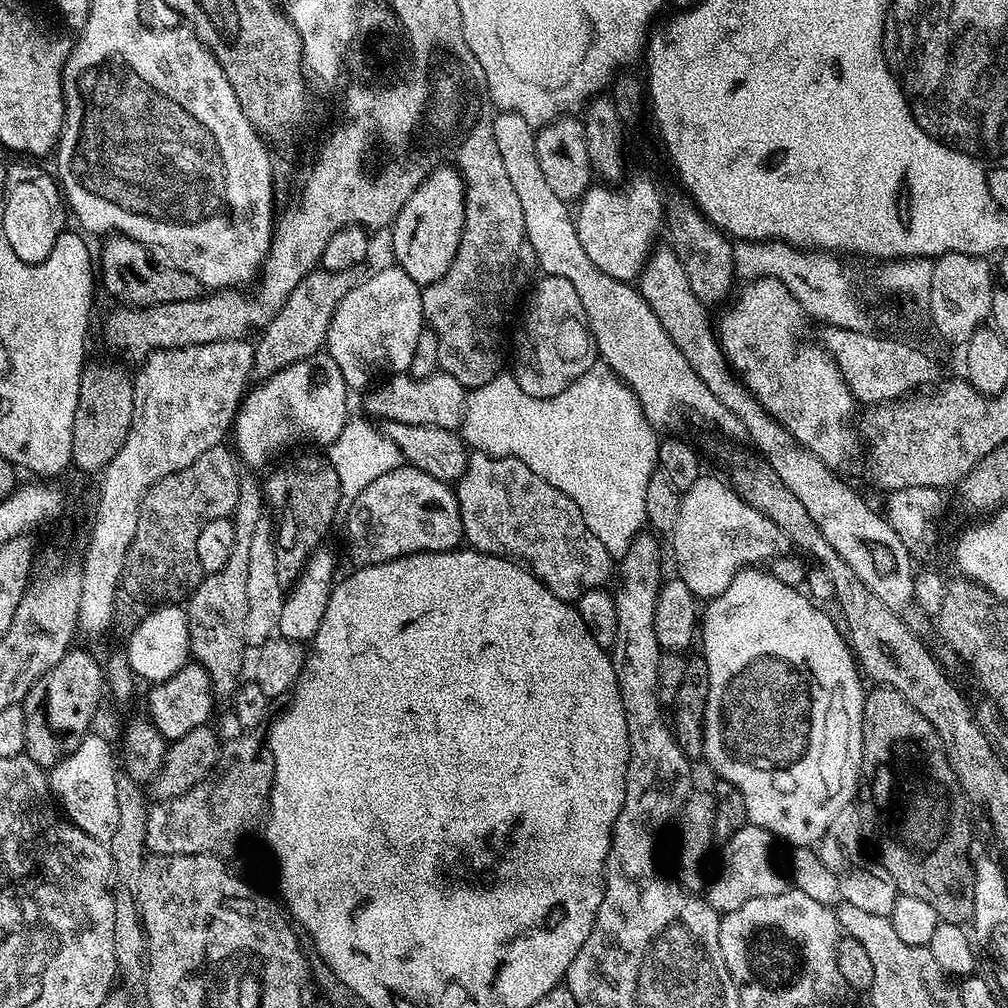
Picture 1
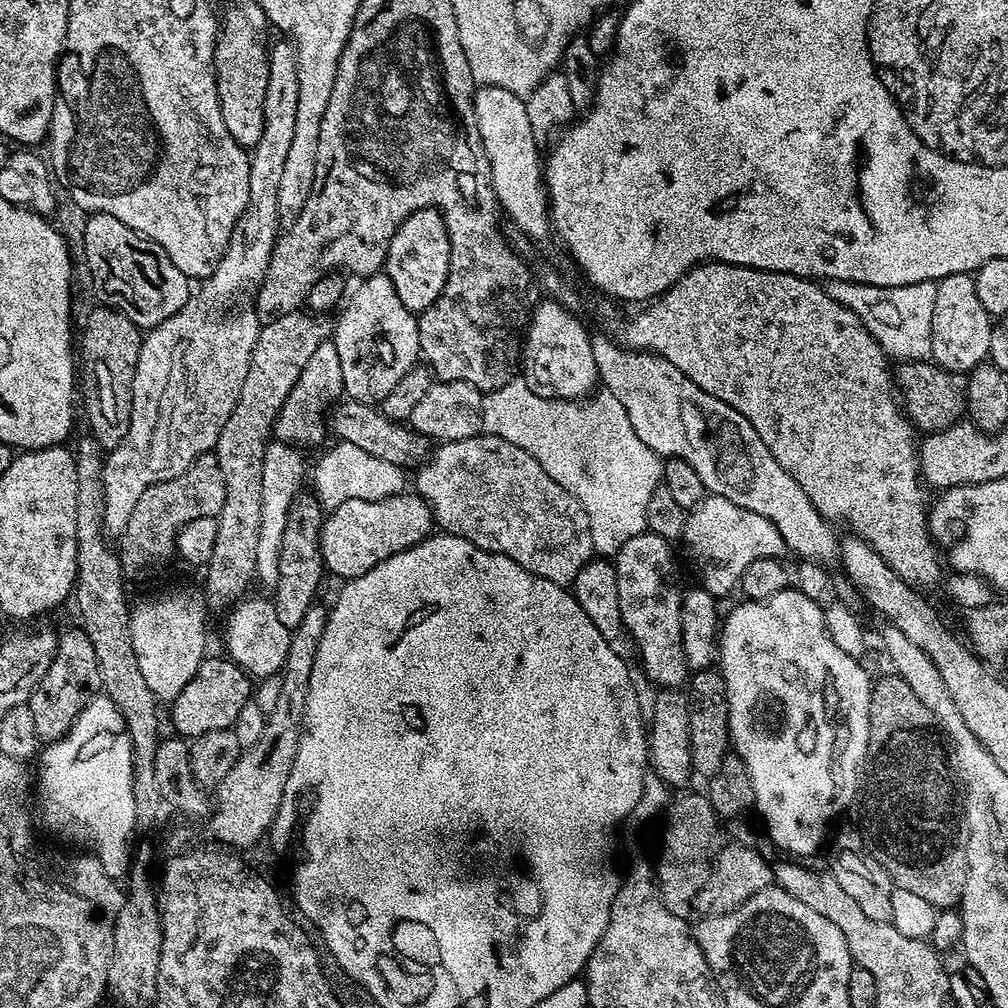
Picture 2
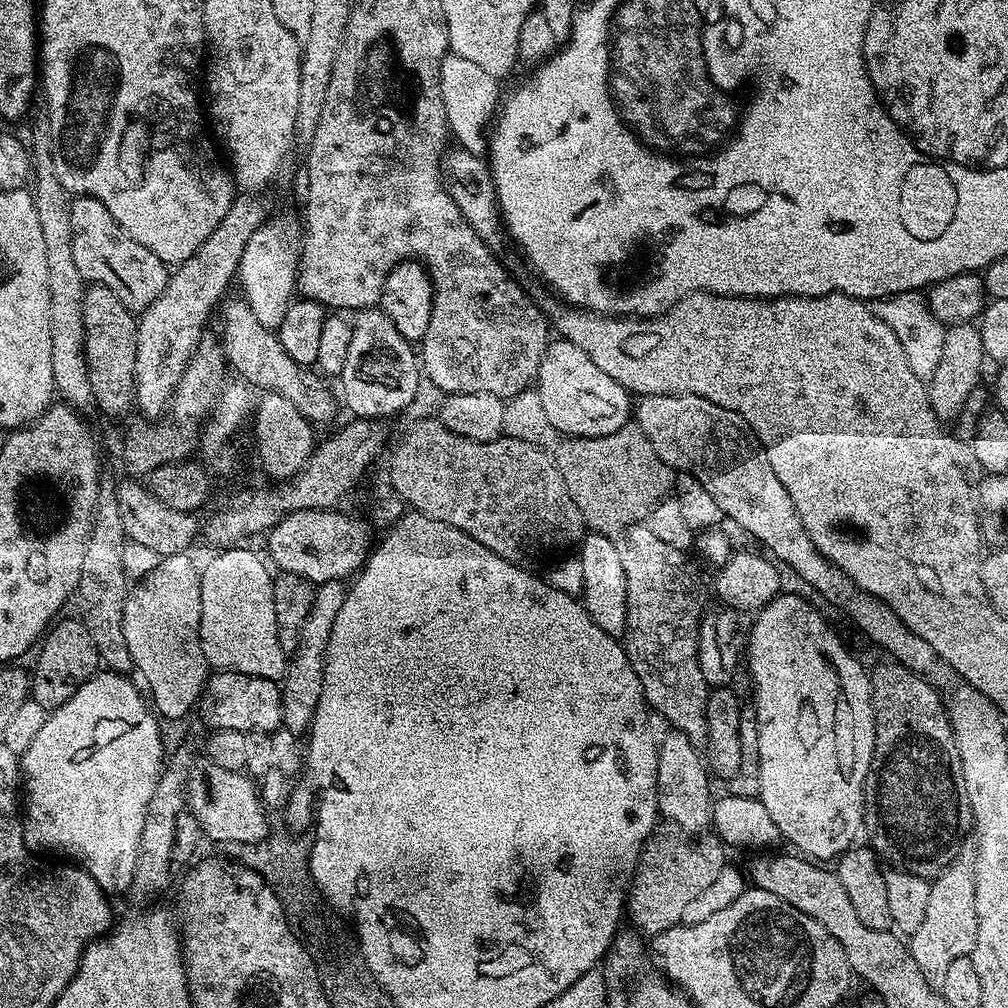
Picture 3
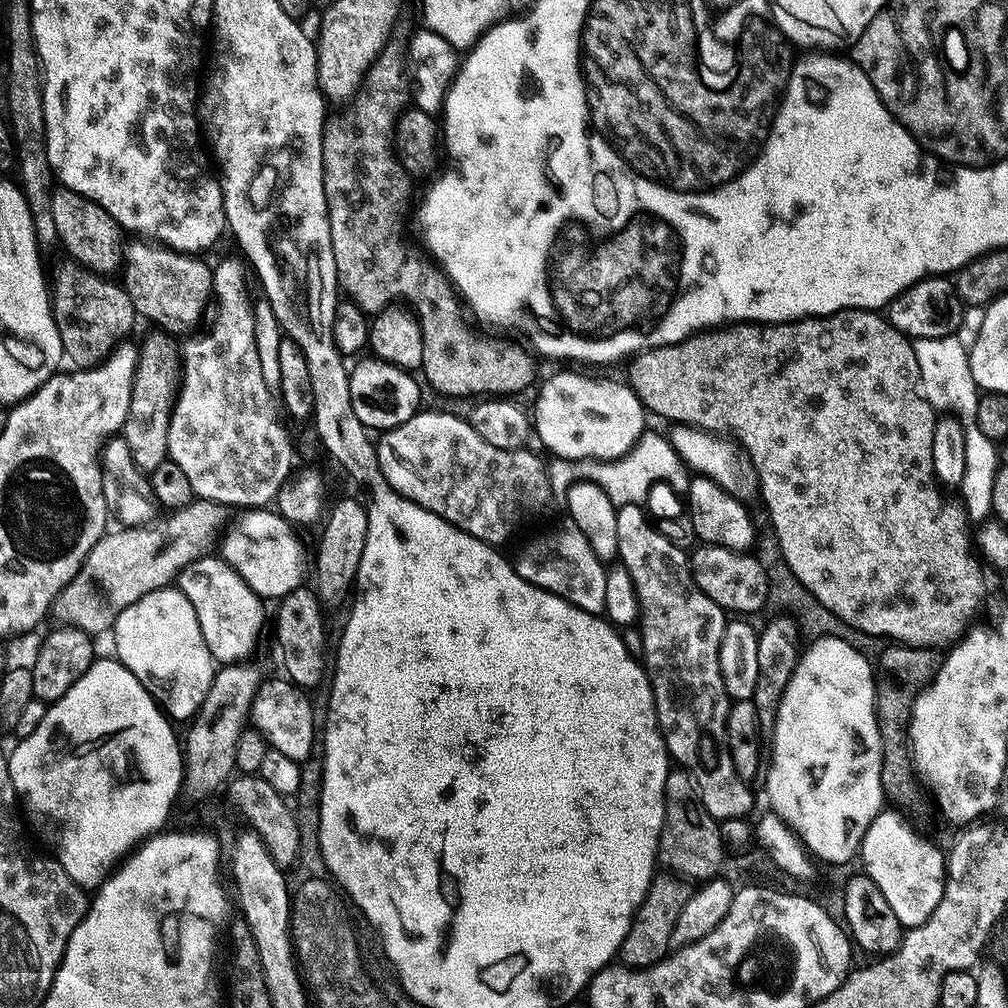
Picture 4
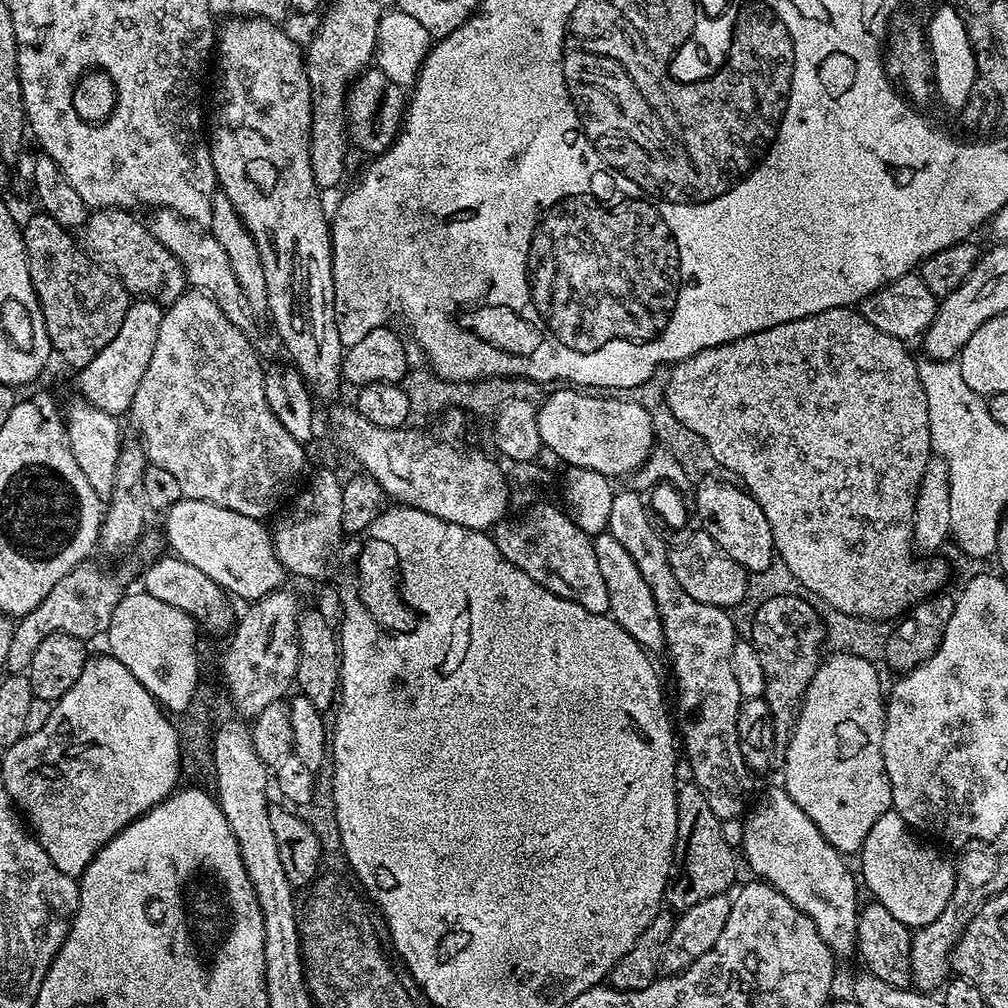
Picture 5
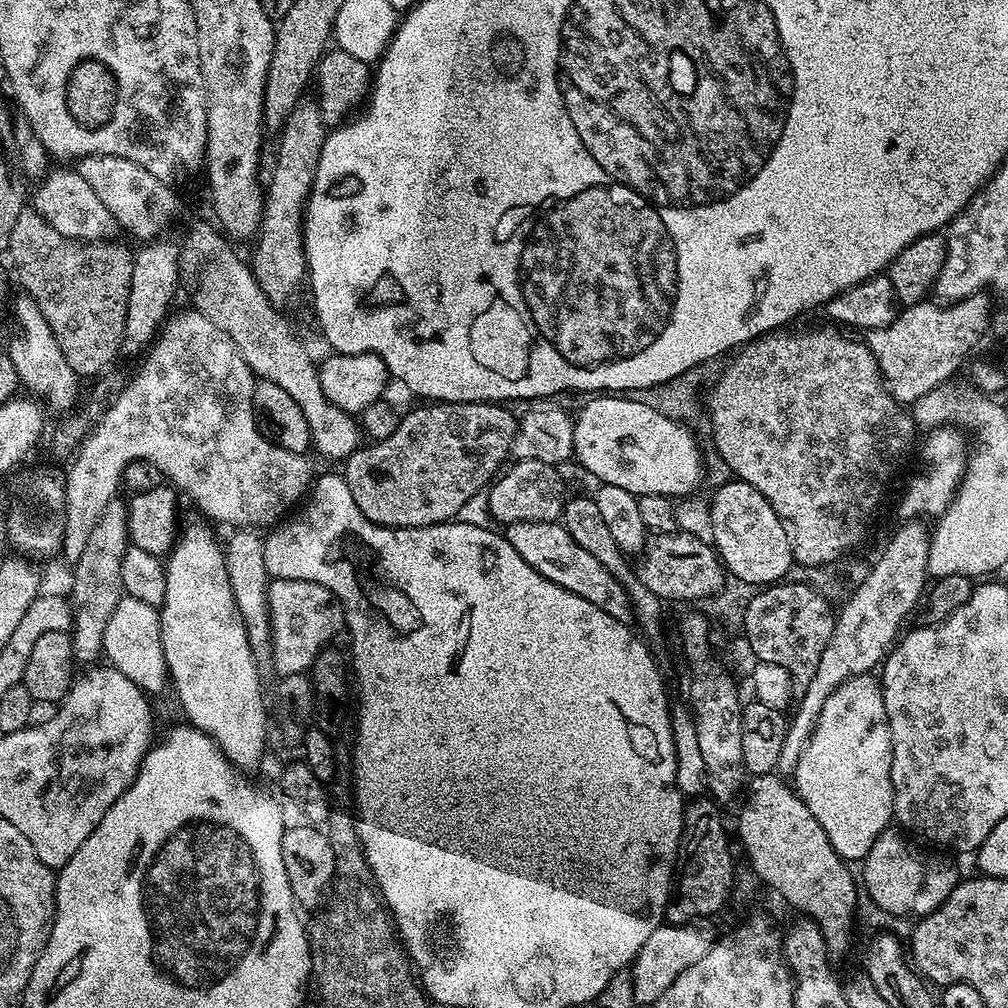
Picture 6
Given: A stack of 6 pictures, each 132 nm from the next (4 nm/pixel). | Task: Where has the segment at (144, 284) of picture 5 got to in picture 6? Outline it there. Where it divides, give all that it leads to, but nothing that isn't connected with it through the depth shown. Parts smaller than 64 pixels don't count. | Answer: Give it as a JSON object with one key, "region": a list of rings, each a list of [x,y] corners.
{"region":[[[72,166],[56,167],[53,167],[35,185],[30,196],[31,207],[35,208],[42,218],[46,218],[46,222],[50,222],[50,226],[54,226],[54,230],[58,230],[58,234],[66,234],[66,238],[93,242],[111,241],[115,237],[112,235],[121,231],[114,214],[110,214],[110,210],[106,210],[102,198],[98,198],[98,194],[94,194],[94,189],[86,183],[86,178],[82,178],[79,170]]]}

